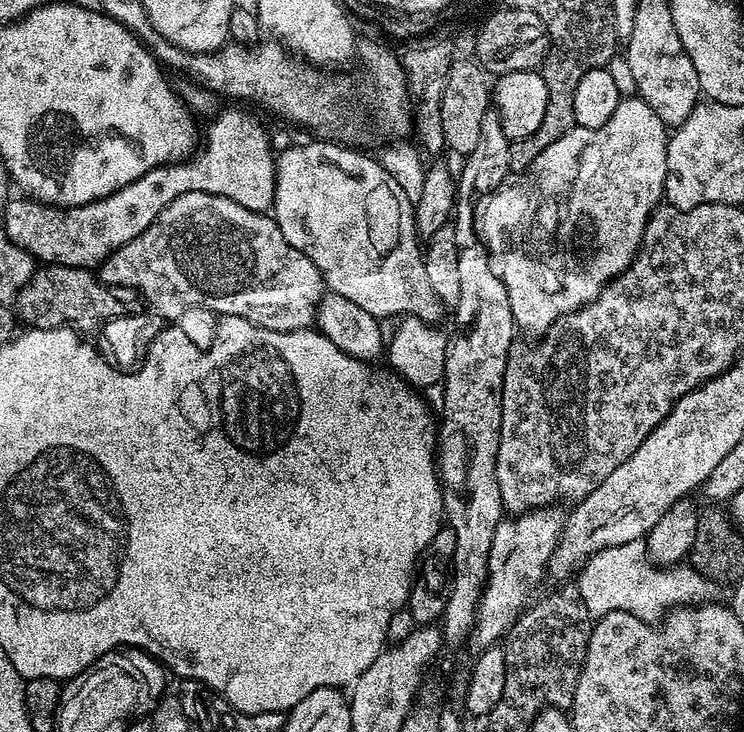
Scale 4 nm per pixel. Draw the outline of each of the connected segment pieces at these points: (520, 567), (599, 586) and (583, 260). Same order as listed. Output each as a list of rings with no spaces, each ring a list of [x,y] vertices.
[[[559,507],[533,508],[527,512],[513,515],[511,518],[501,519],[500,525],[494,530],[494,538],[490,542],[490,554],[488,555],[488,580],[484,583],[484,593],[480,595],[474,623],[470,629],[471,643],[476,643],[477,649],[483,650],[493,647],[507,633],[516,619],[518,611],[525,603],[524,598],[528,590],[541,577],[545,577],[547,564],[554,554],[556,543],[560,541],[560,531],[564,528],[566,519],[565,513],[563,511],[560,513],[556,508]]]
[[[639,539],[613,548],[603,548],[589,556],[579,569],[578,587],[593,617],[599,618],[608,612],[629,612],[652,622],[657,619],[656,615],[659,617],[677,606],[688,606],[711,597],[708,595],[713,585],[709,577],[695,567],[682,567],[657,566],[645,551],[645,541]]]
[[[639,98],[621,99],[618,110],[610,114],[610,122],[606,122],[600,128],[581,128],[579,126],[570,130],[570,134],[562,134],[558,142],[553,142],[551,146],[546,146],[542,154],[538,154],[536,163],[539,165],[540,173],[543,177],[543,187],[541,194],[544,200],[540,200],[540,212],[536,212],[536,224],[532,224],[532,232],[528,232],[528,244],[520,248],[520,252],[512,252],[512,260],[508,260],[508,298],[510,310],[512,311],[512,321],[515,322],[517,329],[521,333],[529,332],[529,337],[539,338],[544,335],[544,331],[549,328],[558,318],[567,312],[578,310],[584,304],[588,304],[594,298],[598,298],[601,290],[608,285],[618,274],[622,274],[632,264],[636,256],[636,251],[640,248],[640,243],[644,241],[644,231],[648,225],[648,220],[652,217],[652,212],[661,203],[664,196],[664,183],[666,182],[666,150],[668,149],[669,129],[654,114],[654,110],[645,100]]]

